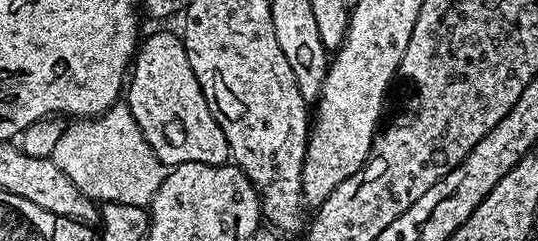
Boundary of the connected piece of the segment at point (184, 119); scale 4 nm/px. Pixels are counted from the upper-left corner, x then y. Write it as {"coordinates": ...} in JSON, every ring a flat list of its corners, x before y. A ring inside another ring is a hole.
{"coordinates":[[159,30,140,41,129,70,125,101,129,112,133,112,133,120,137,120,137,128,141,128,149,148,153,148,164,166,174,168,190,162,221,166,231,158,225,132,221,132,217,120,213,120,213,112,209,112,178,33]]}

